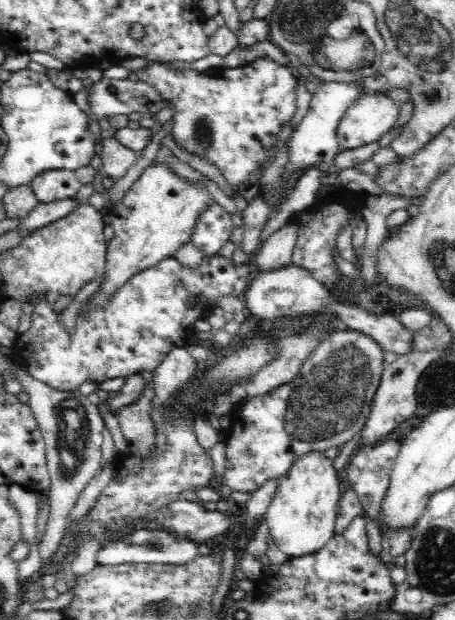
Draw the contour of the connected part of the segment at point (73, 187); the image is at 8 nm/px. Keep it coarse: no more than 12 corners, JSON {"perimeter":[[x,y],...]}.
{"perimeter":[[67,169],[43,171],[29,184],[40,203],[73,197],[82,185]]}

